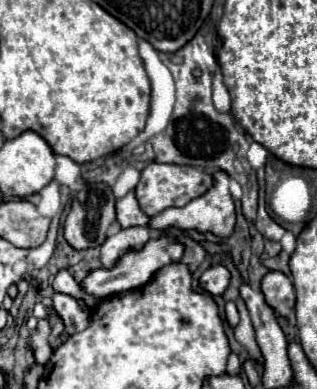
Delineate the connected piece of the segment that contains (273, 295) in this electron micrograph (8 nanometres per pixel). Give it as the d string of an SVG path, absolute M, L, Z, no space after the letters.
M267 272L261 280L261 292L265 294L265 302L269 302L279 316L291 318L295 314L293 284L283 272Z

